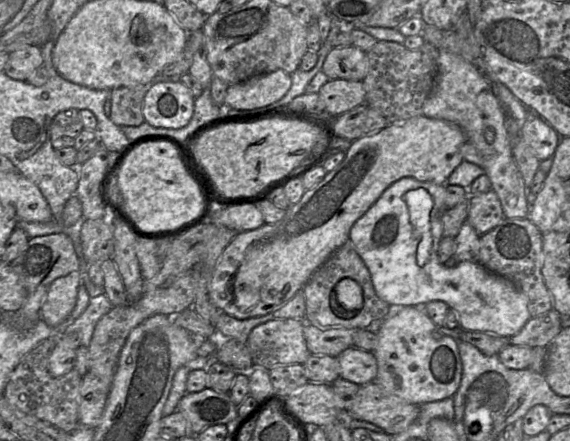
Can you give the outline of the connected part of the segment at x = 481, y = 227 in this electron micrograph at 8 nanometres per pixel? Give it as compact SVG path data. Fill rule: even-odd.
M493 190L469 196L467 220L479 235L491 231L505 219L501 202Z

